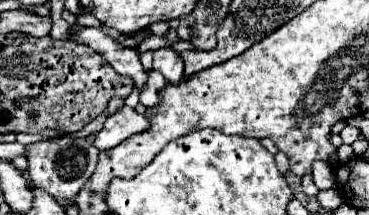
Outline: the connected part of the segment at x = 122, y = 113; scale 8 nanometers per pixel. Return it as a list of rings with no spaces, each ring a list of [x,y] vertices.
[[[122,106],[112,116],[108,116],[104,128],[96,134],[94,144],[98,146],[98,150],[110,150],[124,142],[126,138],[130,138],[132,134],[148,130],[148,126],[150,124],[142,114],[138,114],[130,106]]]

